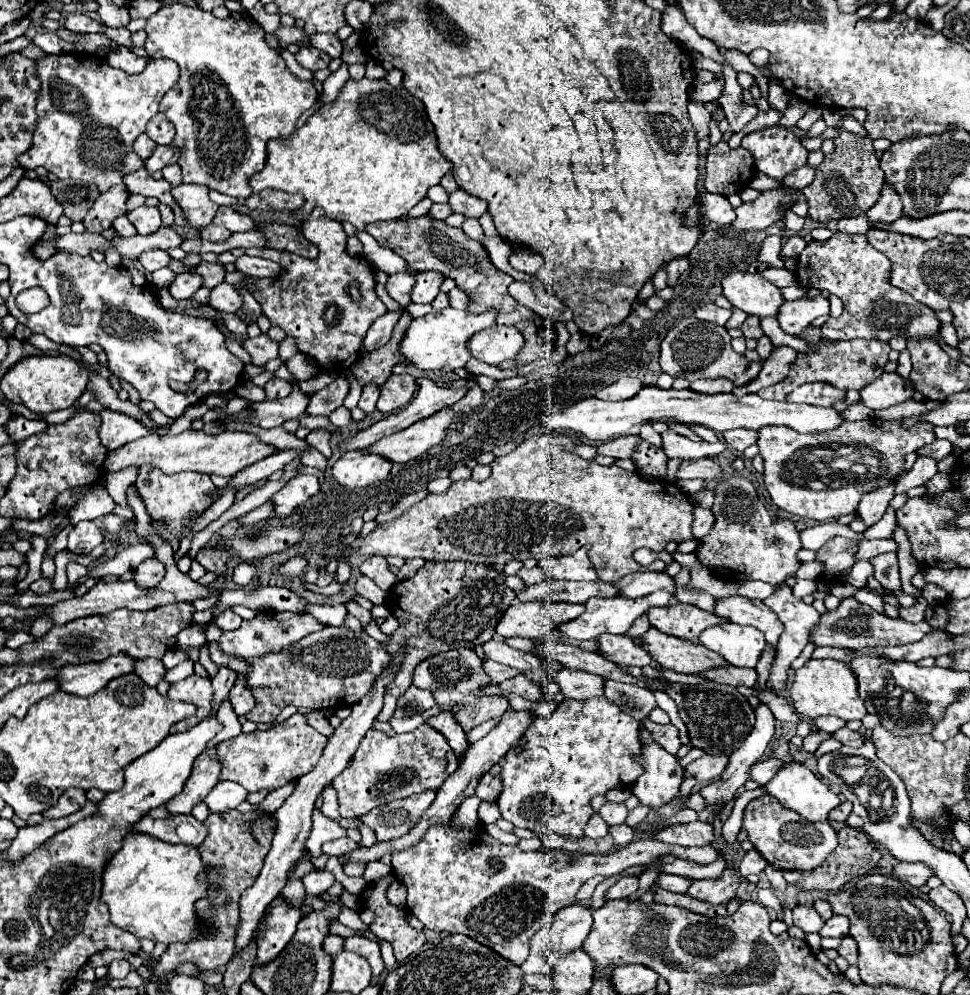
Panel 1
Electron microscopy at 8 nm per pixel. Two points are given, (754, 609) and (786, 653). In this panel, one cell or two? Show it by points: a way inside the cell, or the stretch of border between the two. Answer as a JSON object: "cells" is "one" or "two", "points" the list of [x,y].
{"cells":"two","points":[[763,601],[765,606],[768,606],[777,614],[778,621],[781,621],[784,626],[784,634],[781,634],[776,647]]}

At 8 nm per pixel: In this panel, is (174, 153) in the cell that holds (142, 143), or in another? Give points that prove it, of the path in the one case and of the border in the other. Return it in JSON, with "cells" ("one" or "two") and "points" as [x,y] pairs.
{"cells":"two","points":[[144,161],[147,160],[147,158],[151,157],[151,154],[153,154],[155,148],[157,148],[158,145]]}

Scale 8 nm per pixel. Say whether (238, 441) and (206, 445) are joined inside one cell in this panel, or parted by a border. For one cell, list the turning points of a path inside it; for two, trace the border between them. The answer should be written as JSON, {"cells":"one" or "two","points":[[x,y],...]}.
{"cells":"one","points":[[222,442]]}

